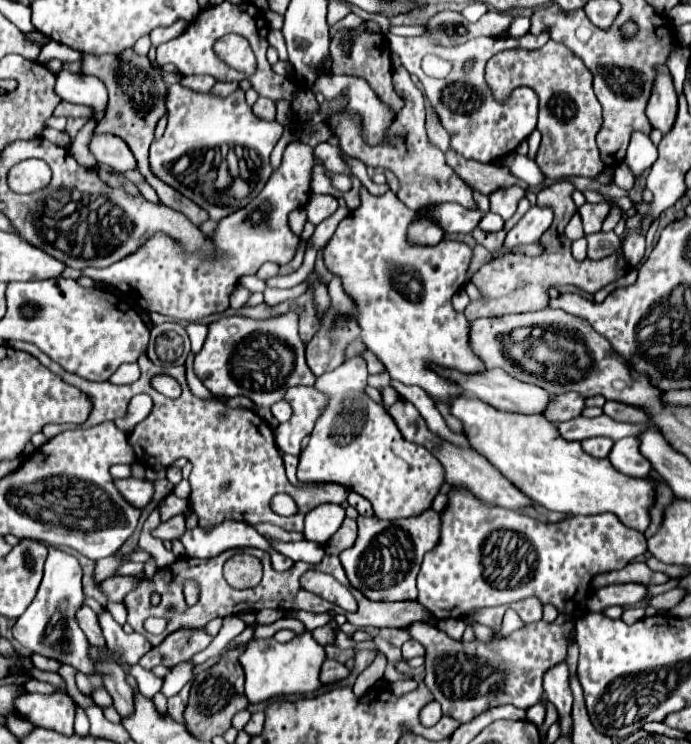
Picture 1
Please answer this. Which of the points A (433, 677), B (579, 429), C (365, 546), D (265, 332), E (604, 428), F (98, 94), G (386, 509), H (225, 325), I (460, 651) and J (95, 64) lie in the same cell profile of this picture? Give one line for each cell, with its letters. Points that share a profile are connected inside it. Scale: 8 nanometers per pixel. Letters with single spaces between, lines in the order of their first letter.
A I
B E
C
D H
F
G
J

